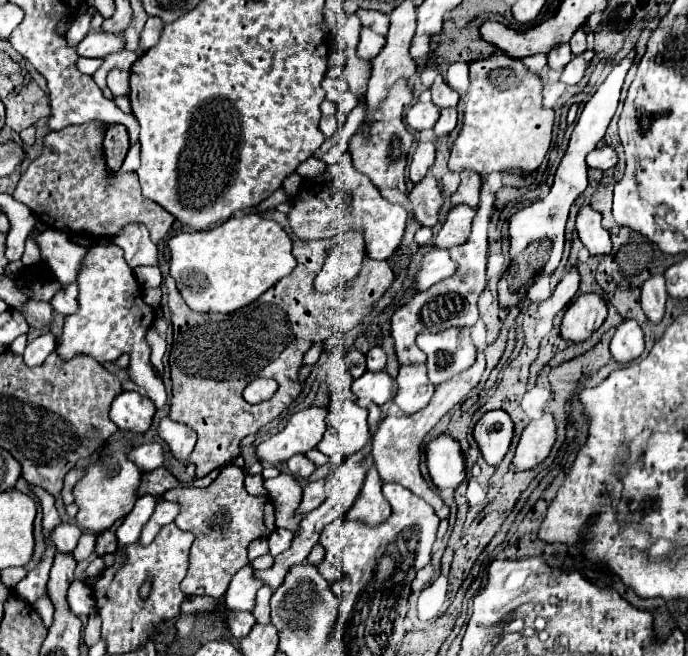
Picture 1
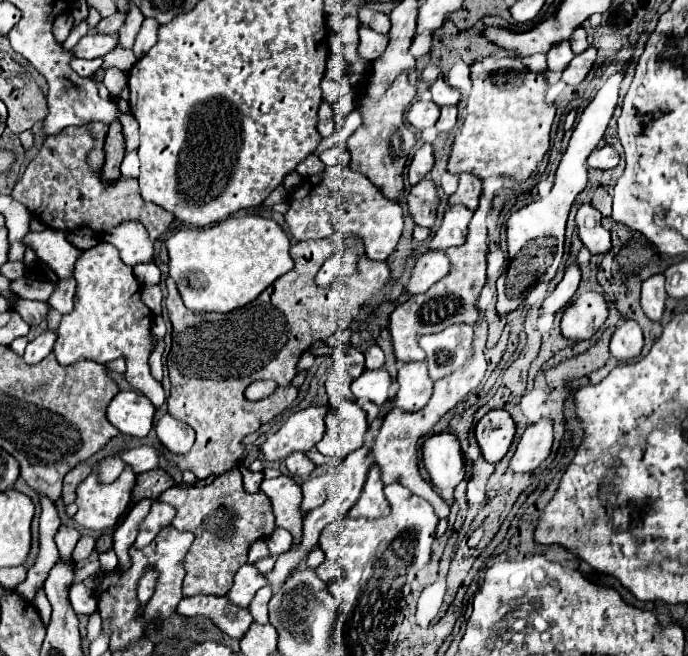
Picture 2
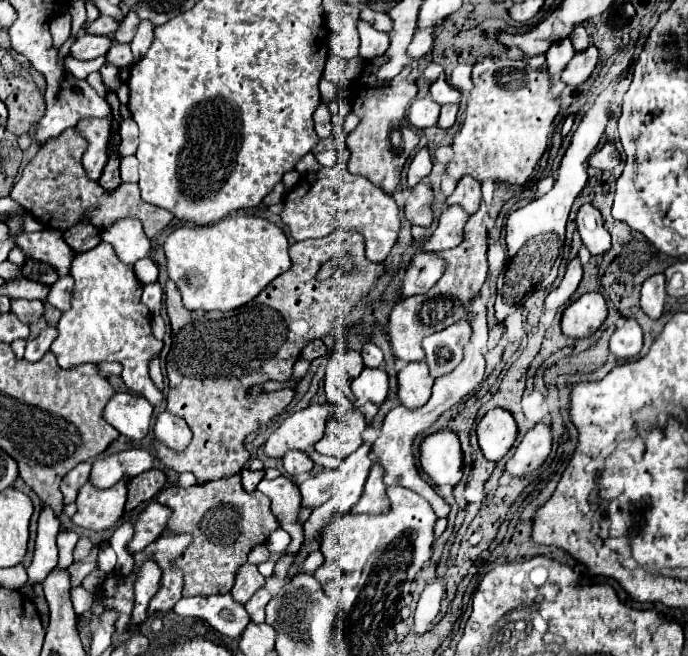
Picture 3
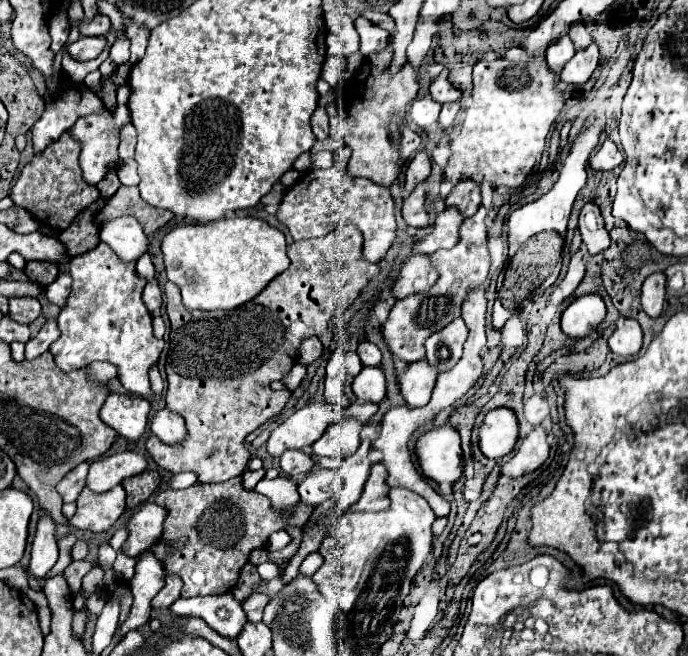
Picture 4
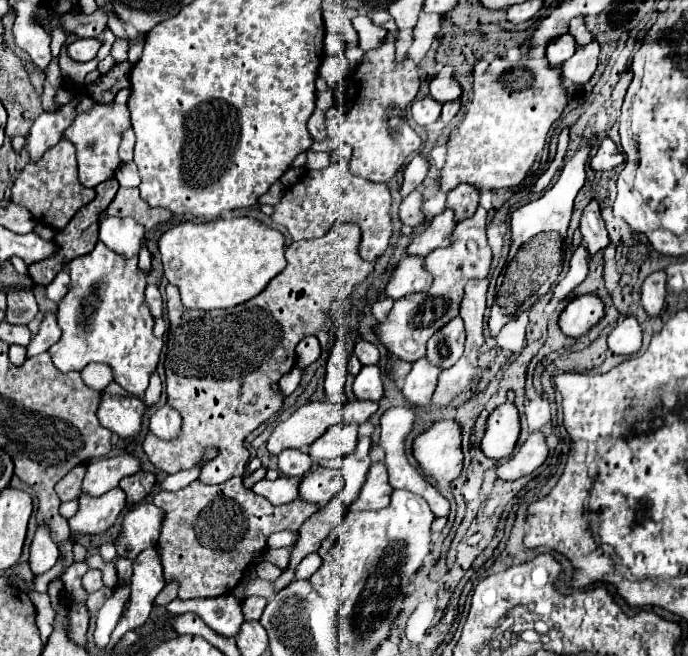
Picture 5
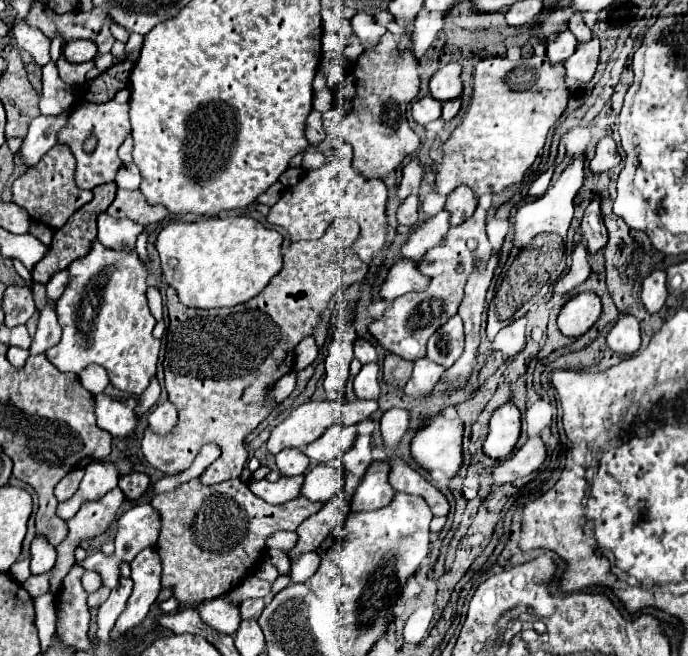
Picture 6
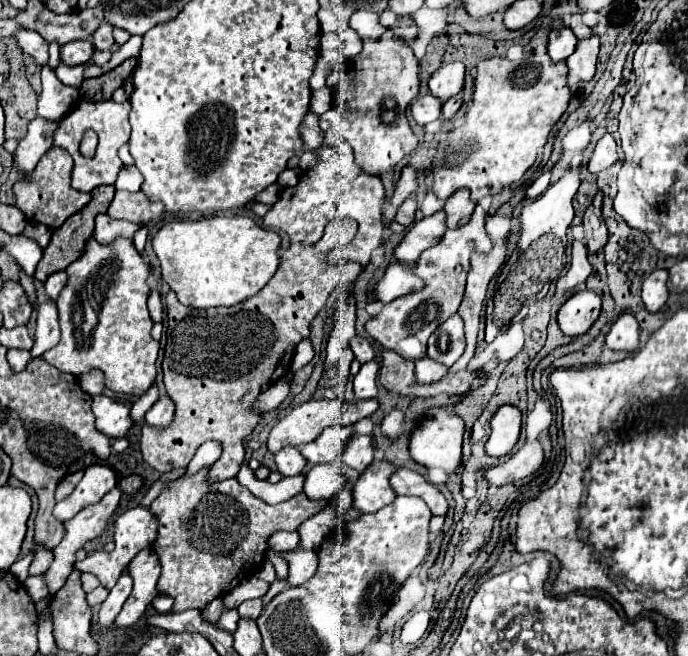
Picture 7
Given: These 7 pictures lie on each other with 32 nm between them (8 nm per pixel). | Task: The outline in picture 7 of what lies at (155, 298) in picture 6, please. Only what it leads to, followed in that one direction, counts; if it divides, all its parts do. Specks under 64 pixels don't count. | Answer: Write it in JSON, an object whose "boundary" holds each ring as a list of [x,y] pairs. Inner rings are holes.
{"boundary":[[[150,290],[148,310],[150,310],[150,316],[152,316],[154,322],[160,322],[160,320],[162,320],[162,300],[160,300],[158,290]]]}

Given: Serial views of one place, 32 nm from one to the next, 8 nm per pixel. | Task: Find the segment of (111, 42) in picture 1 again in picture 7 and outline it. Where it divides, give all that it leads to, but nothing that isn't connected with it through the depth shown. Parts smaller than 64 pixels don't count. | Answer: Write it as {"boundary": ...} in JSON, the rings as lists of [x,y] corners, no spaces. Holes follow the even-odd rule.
{"boundary":[[[72,40],[60,48],[60,58],[62,62],[76,66],[76,64],[86,64],[94,56],[94,44],[90,40]]]}

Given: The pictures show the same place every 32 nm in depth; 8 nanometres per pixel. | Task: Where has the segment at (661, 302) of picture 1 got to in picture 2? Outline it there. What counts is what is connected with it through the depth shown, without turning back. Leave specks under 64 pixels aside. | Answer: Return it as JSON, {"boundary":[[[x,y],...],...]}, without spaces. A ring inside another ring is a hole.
{"boundary":[[[650,276],[644,284],[642,284],[642,310],[644,314],[658,322],[664,314],[664,302],[666,302],[668,294],[664,290],[664,276]]]}

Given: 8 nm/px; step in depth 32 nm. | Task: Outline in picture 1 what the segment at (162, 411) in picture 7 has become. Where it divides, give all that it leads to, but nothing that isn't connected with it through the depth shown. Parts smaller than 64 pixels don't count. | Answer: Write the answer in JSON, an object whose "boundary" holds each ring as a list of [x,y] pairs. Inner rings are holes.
{"boundary":[[[164,418],[158,426],[158,434],[178,462],[184,462],[190,458],[190,452],[194,450],[194,444],[196,444],[196,434],[192,428],[188,428],[186,424],[172,422],[170,418]]]}

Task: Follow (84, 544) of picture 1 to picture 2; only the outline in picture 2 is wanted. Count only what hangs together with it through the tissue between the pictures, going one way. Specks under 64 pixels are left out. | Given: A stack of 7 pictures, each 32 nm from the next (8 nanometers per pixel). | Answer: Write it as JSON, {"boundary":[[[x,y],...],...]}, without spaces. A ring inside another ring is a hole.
{"boundary":[[[82,536],[82,538],[78,540],[78,544],[76,544],[74,552],[72,552],[72,556],[74,556],[74,562],[86,560],[86,558],[92,554],[92,550],[94,550],[94,544],[96,544],[96,540],[94,540],[92,536]]]}

